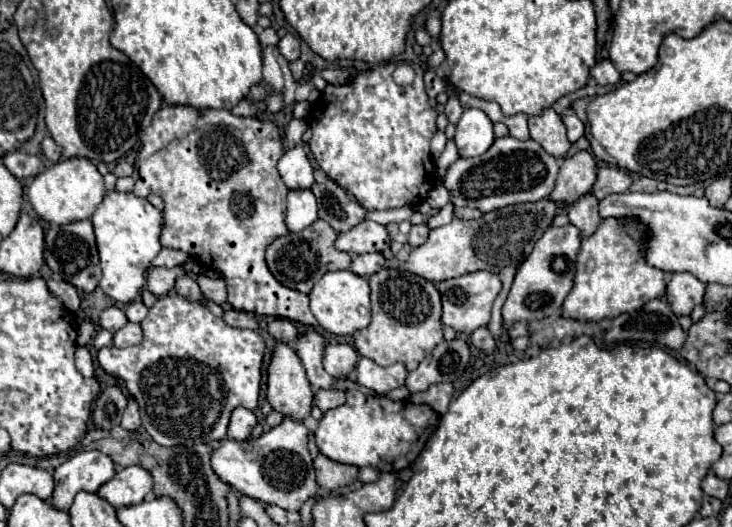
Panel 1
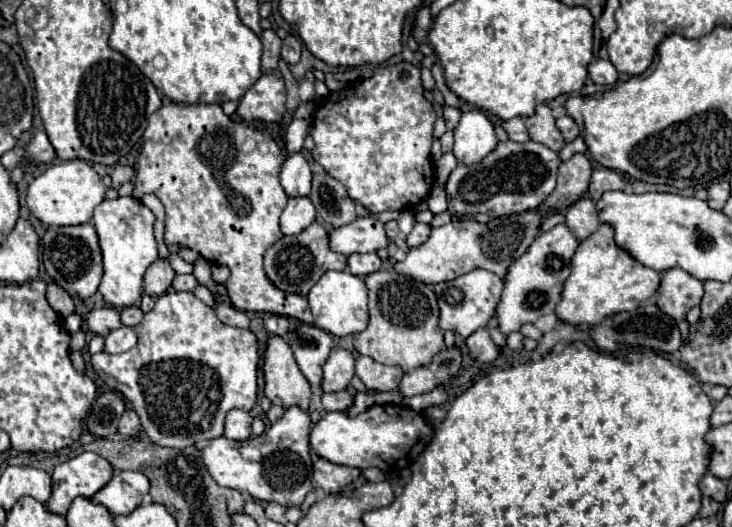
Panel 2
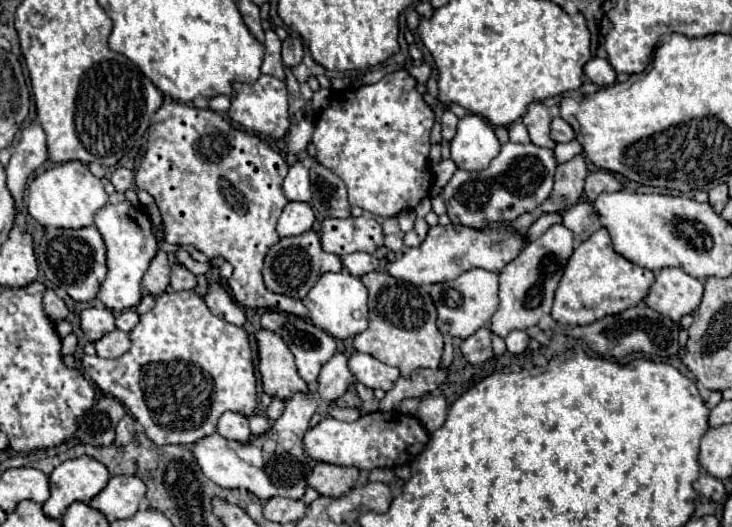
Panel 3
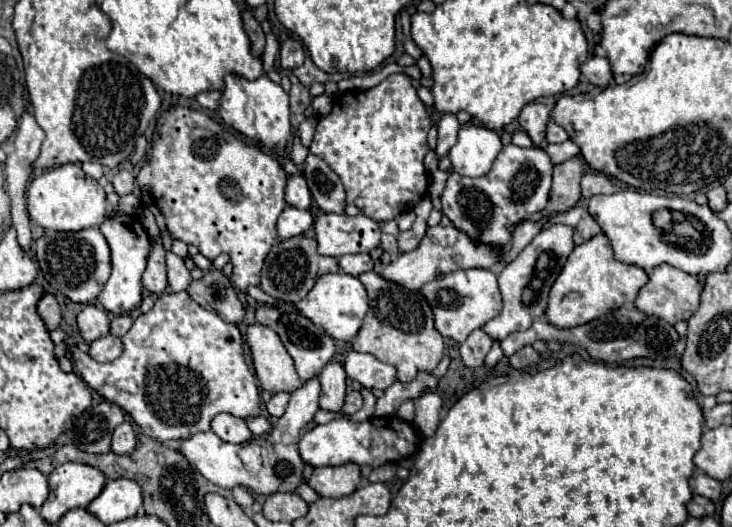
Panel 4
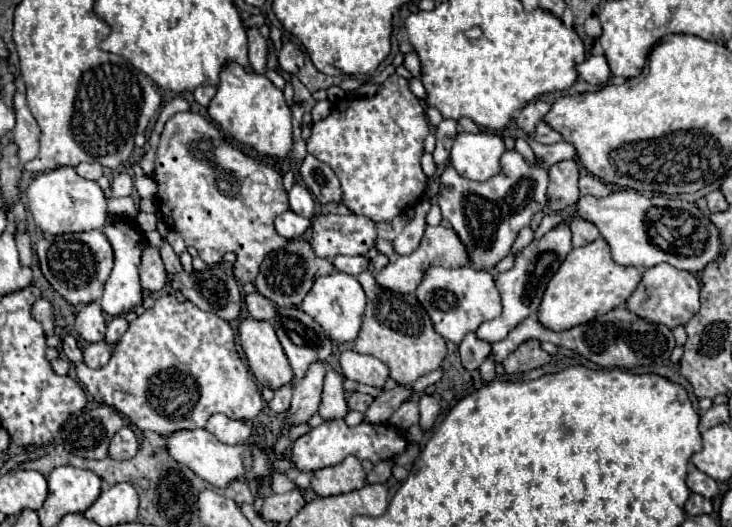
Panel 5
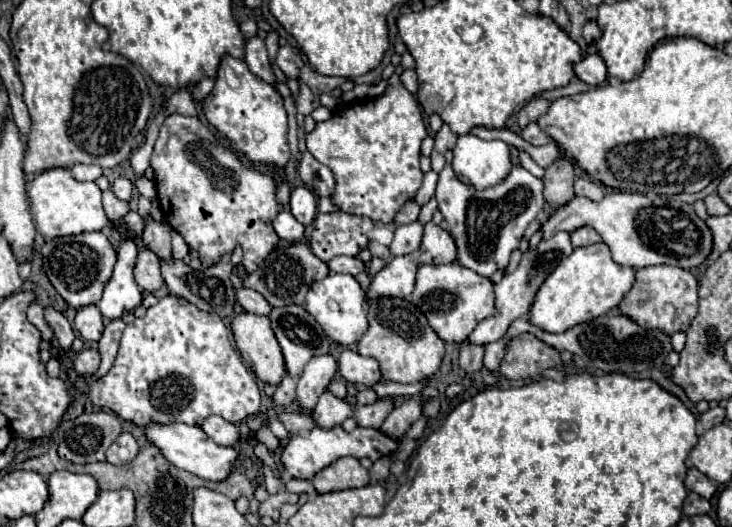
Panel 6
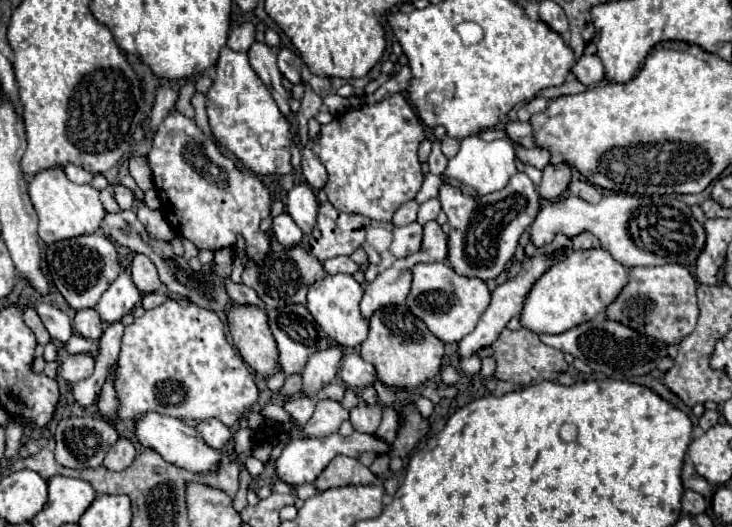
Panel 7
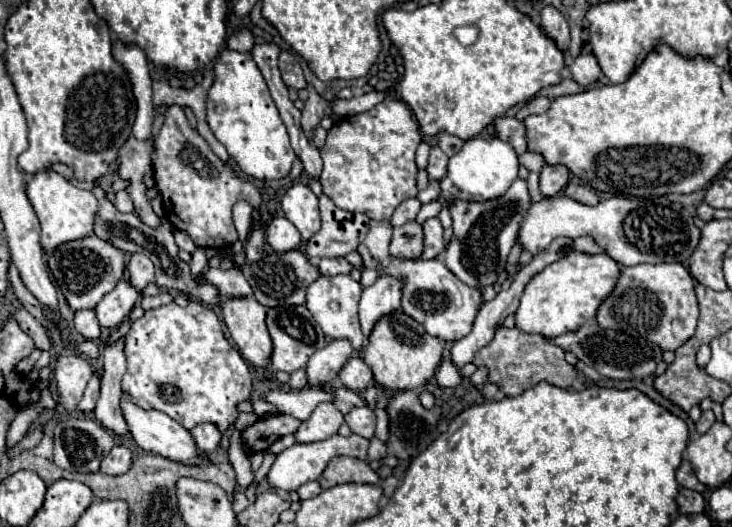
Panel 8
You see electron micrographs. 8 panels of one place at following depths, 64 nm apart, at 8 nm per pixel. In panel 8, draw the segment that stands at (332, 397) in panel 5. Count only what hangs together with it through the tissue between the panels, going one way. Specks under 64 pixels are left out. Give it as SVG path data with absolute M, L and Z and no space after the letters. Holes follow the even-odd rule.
M332 402L318 404L314 408L314 412L310 414L310 418L304 420L300 424L300 428L294 432L296 442L310 444L310 442L326 440L326 438L338 434L338 428L342 422L344 422L344 416Z

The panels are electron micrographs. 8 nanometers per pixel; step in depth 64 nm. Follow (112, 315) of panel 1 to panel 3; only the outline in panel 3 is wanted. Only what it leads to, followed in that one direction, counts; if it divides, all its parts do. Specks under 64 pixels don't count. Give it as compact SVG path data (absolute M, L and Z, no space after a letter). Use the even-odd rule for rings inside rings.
M86 308L80 314L80 328L86 336L86 340L94 342L100 340L104 334L112 332L114 326L114 316L108 308Z

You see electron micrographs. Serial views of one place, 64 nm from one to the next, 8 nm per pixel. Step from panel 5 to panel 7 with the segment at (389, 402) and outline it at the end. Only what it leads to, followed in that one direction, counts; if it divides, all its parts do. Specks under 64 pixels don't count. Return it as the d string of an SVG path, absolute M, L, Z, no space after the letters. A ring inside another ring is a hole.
M360 404L360 406L350 410L350 424L352 424L352 428L356 432L374 434L378 424L380 424L380 416L382 416L382 408L380 406Z

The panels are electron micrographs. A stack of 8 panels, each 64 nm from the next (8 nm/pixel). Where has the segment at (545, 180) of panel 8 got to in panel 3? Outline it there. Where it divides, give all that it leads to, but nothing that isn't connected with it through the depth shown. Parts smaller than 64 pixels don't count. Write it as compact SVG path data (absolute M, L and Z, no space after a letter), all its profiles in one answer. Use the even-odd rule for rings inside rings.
M574 156L572 160L558 164L552 194L538 208L538 212L540 214L544 214L544 212L564 212L566 208L574 206L582 198L586 174L588 174L588 168L586 168L584 156Z

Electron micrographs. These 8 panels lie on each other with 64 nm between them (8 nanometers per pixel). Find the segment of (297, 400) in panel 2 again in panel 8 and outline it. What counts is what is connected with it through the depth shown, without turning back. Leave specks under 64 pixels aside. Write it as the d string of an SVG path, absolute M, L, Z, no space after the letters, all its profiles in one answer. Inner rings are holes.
M254 296L228 298L222 302L222 316L240 354L254 366L268 366L272 340L264 324L266 308Z

